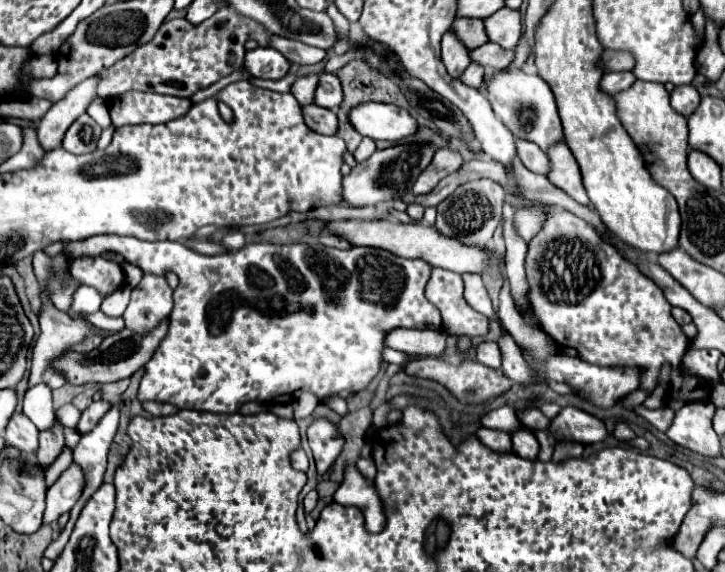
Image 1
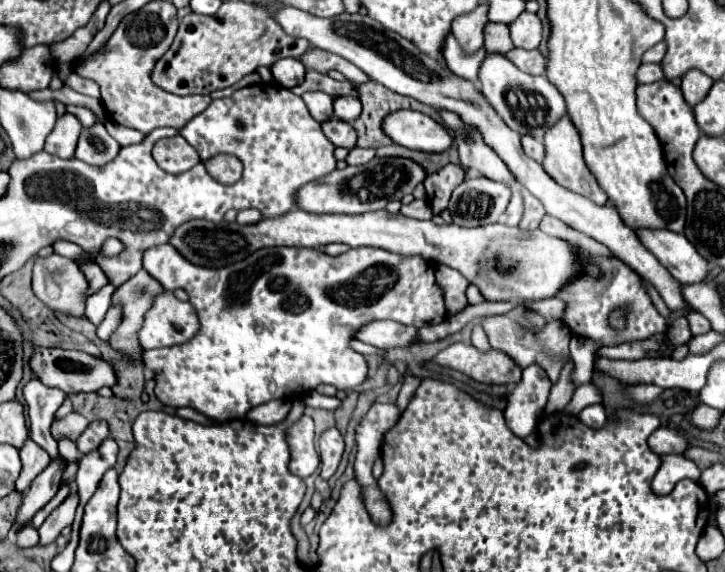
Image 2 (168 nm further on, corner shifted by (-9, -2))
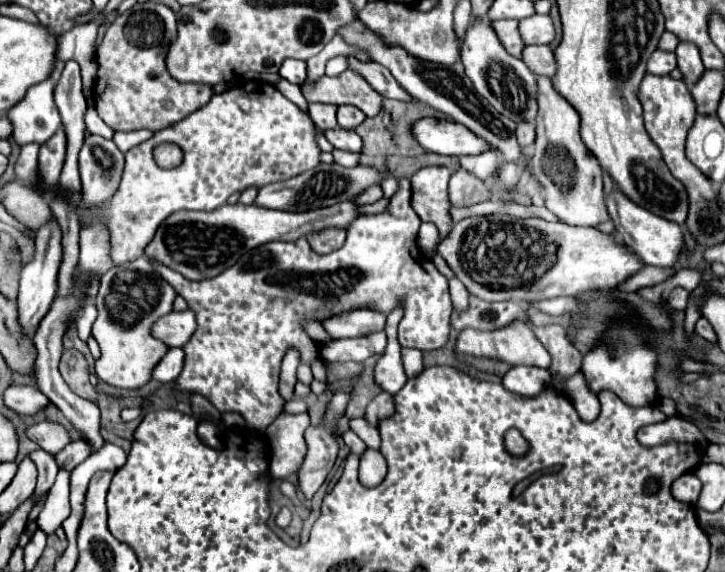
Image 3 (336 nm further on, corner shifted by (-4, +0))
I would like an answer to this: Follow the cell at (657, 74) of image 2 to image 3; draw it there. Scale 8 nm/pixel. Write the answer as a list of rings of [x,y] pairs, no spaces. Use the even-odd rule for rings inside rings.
[[[655,50],[655,52],[651,54],[651,58],[647,60],[647,74],[665,76],[665,74],[669,74],[675,66],[677,66],[677,62],[675,62],[675,54],[673,54],[673,52]]]

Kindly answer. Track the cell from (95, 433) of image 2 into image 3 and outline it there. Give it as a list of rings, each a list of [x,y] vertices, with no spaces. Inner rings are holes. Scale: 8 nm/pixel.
[[[81,438],[81,440],[75,440],[69,446],[65,446],[59,454],[55,454],[55,460],[61,468],[73,470],[75,464],[83,462],[89,454],[91,454],[91,444],[85,438]]]

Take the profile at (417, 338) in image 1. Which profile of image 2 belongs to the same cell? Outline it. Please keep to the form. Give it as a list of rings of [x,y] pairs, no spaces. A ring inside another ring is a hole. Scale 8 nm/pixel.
[[[372,320],[364,324],[364,328],[360,328],[354,338],[384,350],[402,348],[412,346],[416,342],[416,328],[392,320]]]

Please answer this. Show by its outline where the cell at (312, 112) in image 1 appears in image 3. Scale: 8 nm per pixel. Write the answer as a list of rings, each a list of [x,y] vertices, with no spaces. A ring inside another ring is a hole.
[[[333,128],[323,132],[325,138],[339,150],[349,150],[349,152],[361,152],[361,138],[353,130],[343,130],[343,128]]]

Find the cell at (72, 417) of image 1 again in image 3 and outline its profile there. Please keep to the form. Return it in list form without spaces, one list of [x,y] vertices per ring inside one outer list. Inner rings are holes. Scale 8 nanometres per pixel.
[[[39,422],[39,424],[33,424],[27,428],[27,436],[37,442],[43,450],[51,452],[51,454],[59,454],[69,442],[69,432],[63,424],[57,424],[57,422]]]

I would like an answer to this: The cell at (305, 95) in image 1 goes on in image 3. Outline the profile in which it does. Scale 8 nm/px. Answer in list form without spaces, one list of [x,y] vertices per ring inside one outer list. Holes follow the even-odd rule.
[[[319,102],[317,104],[309,104],[309,116],[311,116],[311,120],[315,122],[315,126],[321,132],[337,126],[335,112],[337,112],[337,106],[331,106],[331,104],[319,104]]]

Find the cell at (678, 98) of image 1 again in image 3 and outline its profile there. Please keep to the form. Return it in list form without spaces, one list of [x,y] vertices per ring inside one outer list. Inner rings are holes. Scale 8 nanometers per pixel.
[[[681,42],[675,50],[675,56],[677,56],[677,68],[683,74],[683,82],[687,86],[693,86],[705,72],[697,46],[689,42]]]

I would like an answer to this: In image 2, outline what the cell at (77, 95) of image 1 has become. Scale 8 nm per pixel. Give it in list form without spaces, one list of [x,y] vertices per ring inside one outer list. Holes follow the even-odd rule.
[[[64,114],[58,118],[52,134],[46,138],[44,150],[62,160],[68,160],[74,156],[80,132],[82,132],[82,126],[80,126],[78,118],[72,114]]]

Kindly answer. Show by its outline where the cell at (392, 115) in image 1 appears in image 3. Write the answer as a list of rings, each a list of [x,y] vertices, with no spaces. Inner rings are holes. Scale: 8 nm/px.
[[[419,118],[411,126],[411,136],[419,142],[419,146],[425,152],[435,152],[435,154],[465,156],[491,150],[487,142],[475,138],[475,134],[471,134],[471,130],[467,130],[465,126],[439,118]]]

